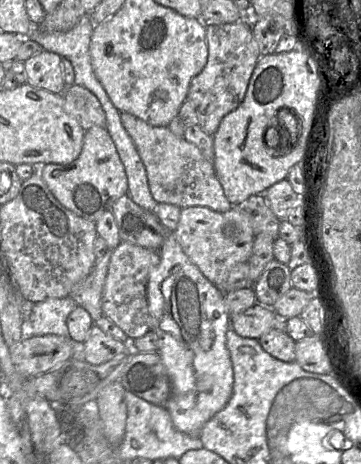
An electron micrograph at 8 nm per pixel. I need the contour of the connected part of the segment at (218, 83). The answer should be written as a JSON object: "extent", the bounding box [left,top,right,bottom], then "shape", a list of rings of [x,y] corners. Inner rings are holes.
{"extent":[187,16,261,136],"shape":[[[247,16],[235,23],[206,25],[208,60],[204,69],[191,80],[187,99],[194,105],[199,118],[198,124],[211,136],[217,131],[223,117],[235,110],[243,101],[249,80],[261,57],[252,32],[251,19],[252,16]]]}

